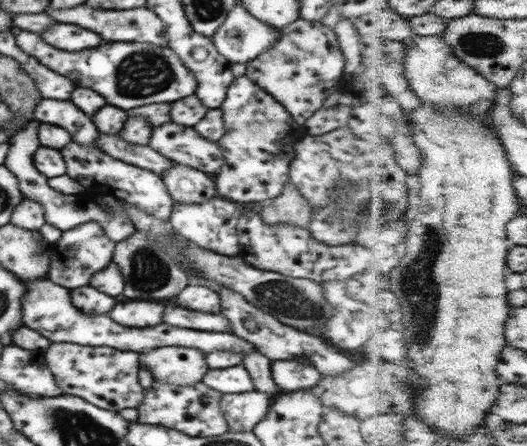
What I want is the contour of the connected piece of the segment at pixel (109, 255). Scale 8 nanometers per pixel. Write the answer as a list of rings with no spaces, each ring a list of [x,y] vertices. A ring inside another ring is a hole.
[[[96,222],[78,225],[62,232],[60,239],[55,243],[54,255],[47,272],[47,278],[62,287],[73,290],[88,286],[91,275],[100,272],[113,261],[115,242],[104,233],[102,226]]]

